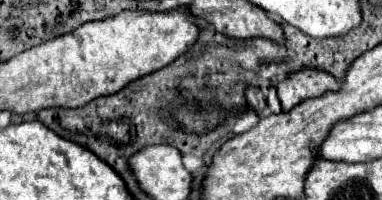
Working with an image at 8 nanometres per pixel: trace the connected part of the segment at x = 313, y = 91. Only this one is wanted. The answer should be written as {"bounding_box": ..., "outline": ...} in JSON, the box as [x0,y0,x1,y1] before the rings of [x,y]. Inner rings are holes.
{"bounding_box":[278,70,340,112],"outline":[[[300,70],[288,74],[278,84],[278,98],[282,104],[282,112],[290,112],[294,106],[308,98],[324,96],[326,92],[338,92],[340,84],[334,76],[328,76],[320,70]]]}

